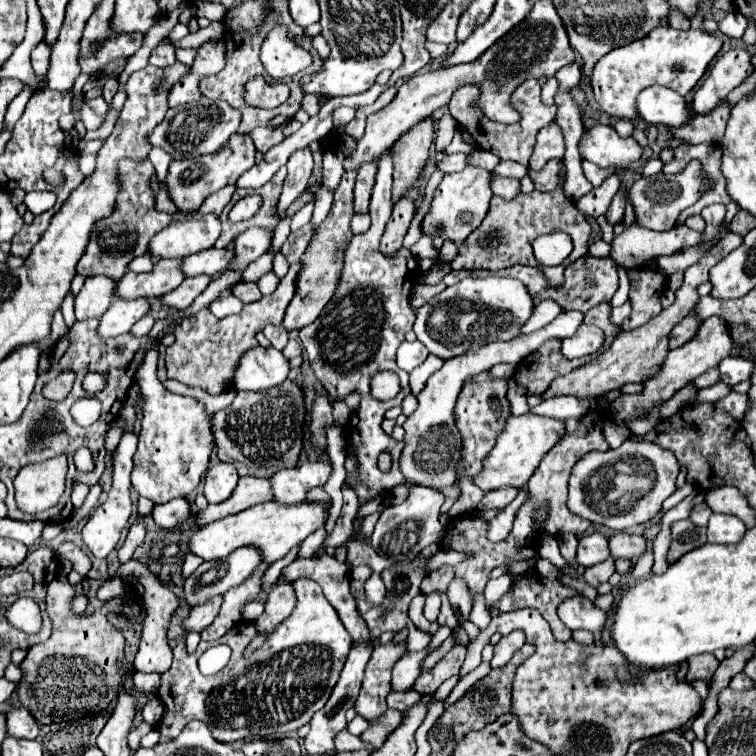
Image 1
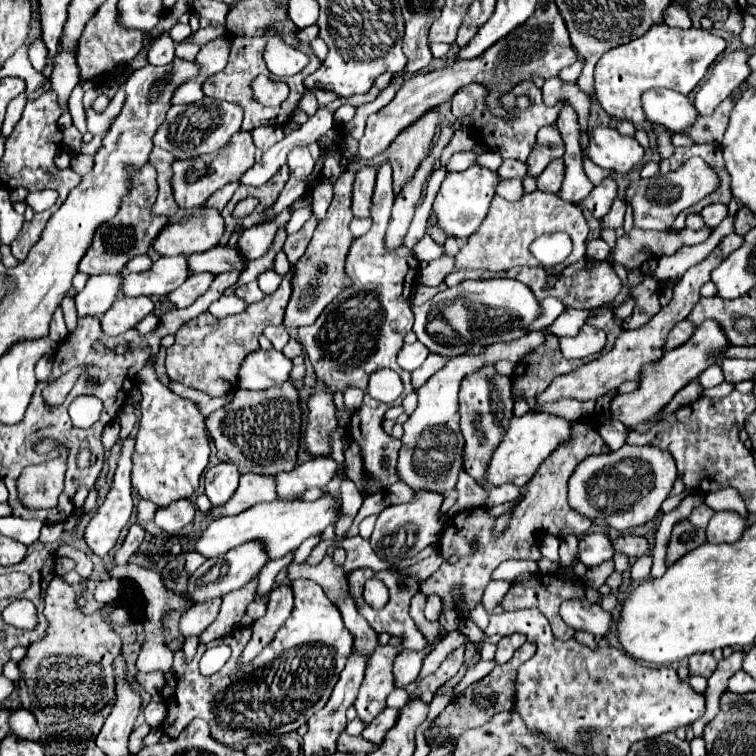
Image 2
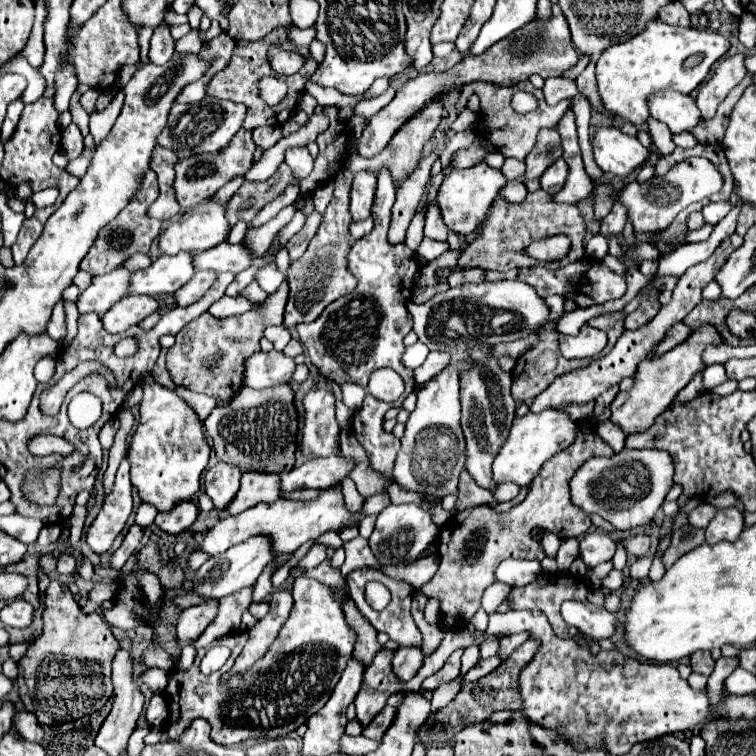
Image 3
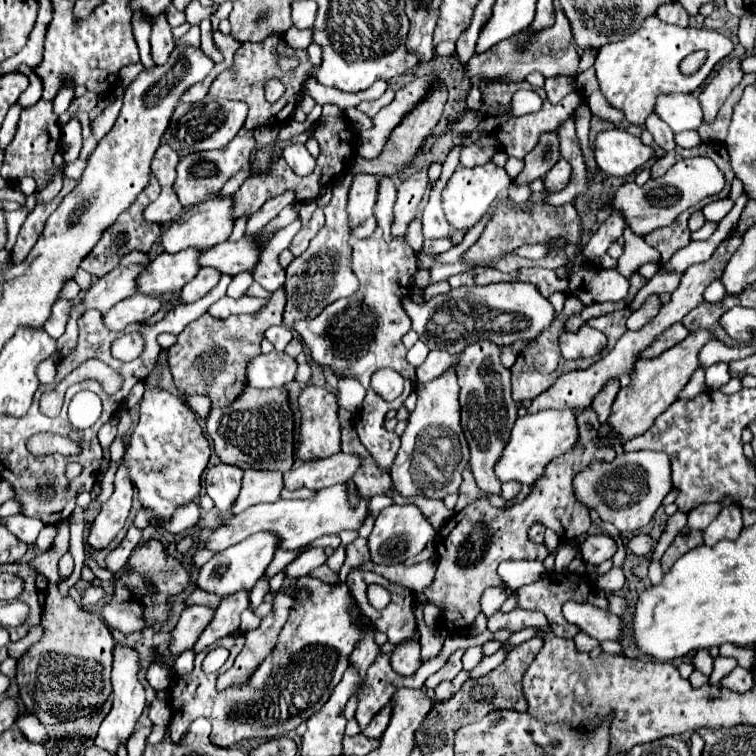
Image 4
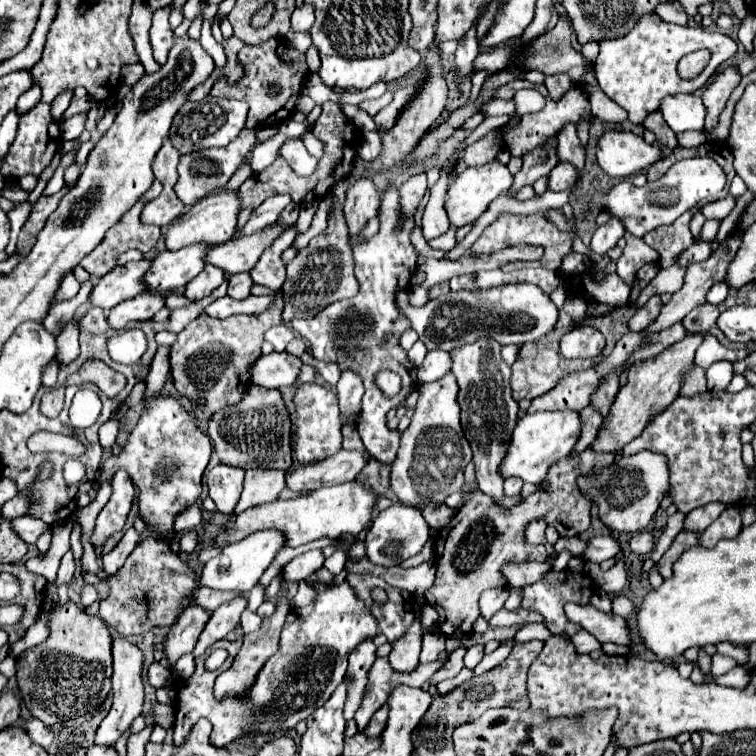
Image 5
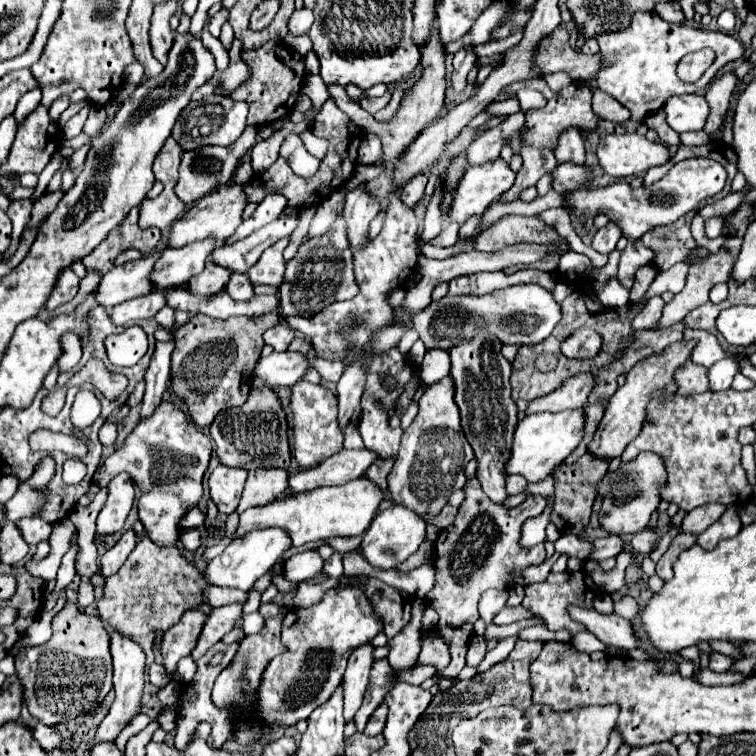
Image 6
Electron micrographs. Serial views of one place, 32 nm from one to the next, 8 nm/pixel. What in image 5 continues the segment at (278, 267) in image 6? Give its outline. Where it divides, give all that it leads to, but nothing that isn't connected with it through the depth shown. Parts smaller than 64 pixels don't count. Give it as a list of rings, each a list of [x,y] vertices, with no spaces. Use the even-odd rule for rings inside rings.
[[[296,224],[290,230],[284,230],[260,256],[258,264],[252,268],[250,276],[256,284],[262,284],[270,290],[280,290],[284,280],[286,280],[286,268],[280,260],[282,250],[286,250],[296,238]]]

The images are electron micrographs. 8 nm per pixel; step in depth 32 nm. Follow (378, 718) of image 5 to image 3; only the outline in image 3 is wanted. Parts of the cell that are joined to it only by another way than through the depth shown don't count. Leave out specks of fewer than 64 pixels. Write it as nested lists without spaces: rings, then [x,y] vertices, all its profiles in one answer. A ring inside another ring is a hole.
[[[386,706],[386,708],[384,708],[384,710],[382,710],[382,712],[380,712],[380,714],[378,714],[378,716],[364,728],[364,736],[370,738],[370,740],[380,742],[382,736],[384,736],[384,732],[390,728],[394,716],[396,716],[396,708]]]

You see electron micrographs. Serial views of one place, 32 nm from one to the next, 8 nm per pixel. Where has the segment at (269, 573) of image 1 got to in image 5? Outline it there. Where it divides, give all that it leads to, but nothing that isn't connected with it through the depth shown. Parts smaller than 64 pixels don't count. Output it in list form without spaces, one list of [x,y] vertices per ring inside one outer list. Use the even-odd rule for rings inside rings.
[[[256,585],[250,592],[247,593],[247,609],[256,610],[264,602],[265,588],[262,586]]]

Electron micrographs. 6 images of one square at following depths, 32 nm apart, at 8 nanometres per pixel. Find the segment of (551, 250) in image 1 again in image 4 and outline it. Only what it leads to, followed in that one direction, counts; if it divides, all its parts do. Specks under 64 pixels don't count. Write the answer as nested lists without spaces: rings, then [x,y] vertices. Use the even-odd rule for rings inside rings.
[[[532,244],[532,246],[524,246],[524,248],[518,248],[516,250],[518,256],[524,256],[524,258],[530,258],[530,260],[540,260],[548,254],[548,246],[546,244]]]

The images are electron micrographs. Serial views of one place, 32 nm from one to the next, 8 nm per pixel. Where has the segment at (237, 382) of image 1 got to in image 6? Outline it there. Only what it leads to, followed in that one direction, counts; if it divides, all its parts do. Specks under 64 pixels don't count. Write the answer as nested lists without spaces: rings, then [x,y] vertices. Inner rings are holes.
[[[272,352],[260,358],[254,368],[254,378],[260,378],[268,388],[294,386],[306,372],[308,362],[296,352]]]

